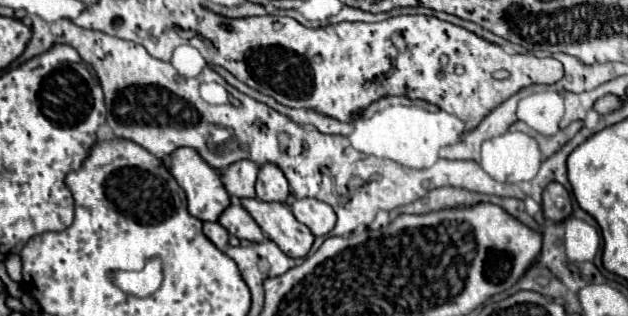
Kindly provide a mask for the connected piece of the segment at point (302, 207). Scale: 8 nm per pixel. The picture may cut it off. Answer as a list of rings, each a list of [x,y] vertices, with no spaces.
[[[297,199],[291,205],[291,211],[299,223],[303,223],[311,229],[311,233],[315,237],[329,235],[329,231],[333,231],[335,223],[337,223],[335,211],[327,203],[317,201],[317,199]]]

